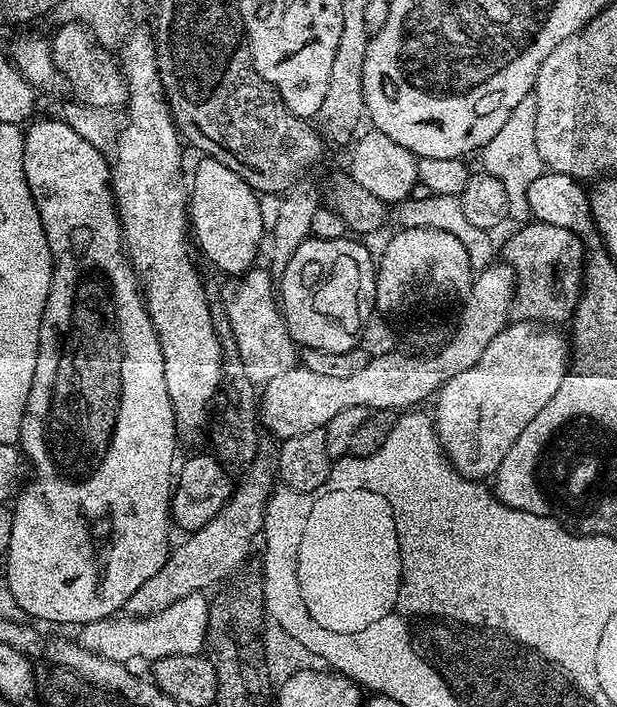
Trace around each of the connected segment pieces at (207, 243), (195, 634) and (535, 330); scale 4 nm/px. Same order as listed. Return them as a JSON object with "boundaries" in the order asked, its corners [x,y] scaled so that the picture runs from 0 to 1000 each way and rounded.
{"boundaries":[[[[326,219],[326,226],[319,229],[318,239],[308,243],[308,322],[314,330],[314,339],[324,344],[324,351],[331,355],[331,362],[352,379],[357,385],[371,385],[376,393],[387,392],[391,388],[402,383],[417,372],[415,362],[423,361],[421,341],[426,338],[431,330],[431,314],[428,320],[428,311],[431,311],[431,301],[421,296],[421,277],[412,270],[392,252],[386,252],[386,246],[379,246],[379,240],[373,240],[373,235],[366,235],[360,229],[353,229],[340,219]]],[[[323,837],[308,840],[298,849],[269,857],[248,871],[183,876],[180,880],[139,883],[128,890],[126,904],[133,914],[152,919],[152,925],[182,928],[185,936],[207,939],[219,928],[269,931],[288,925],[326,926],[332,921],[331,904],[337,895],[339,844]]],[[[825,457],[762,523],[736,529],[713,547],[703,566],[707,617],[726,655],[757,679],[784,682],[802,675],[840,614],[908,554],[911,535],[924,525],[924,487],[901,470],[895,461]]]]}

